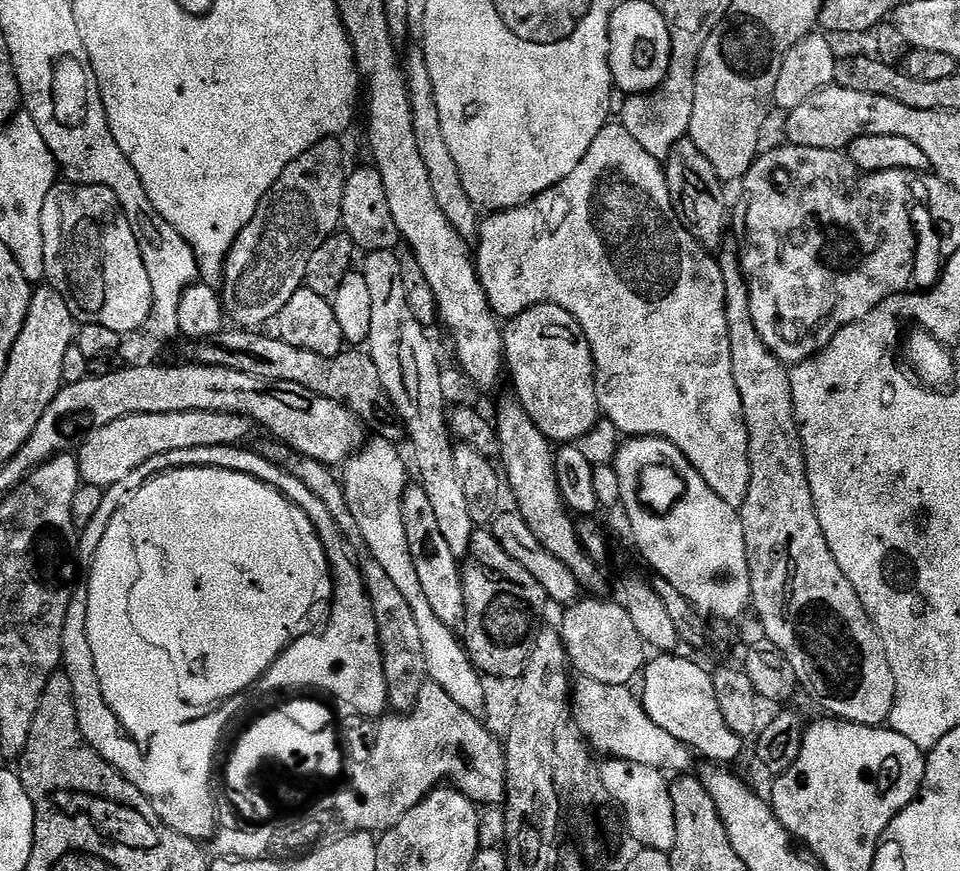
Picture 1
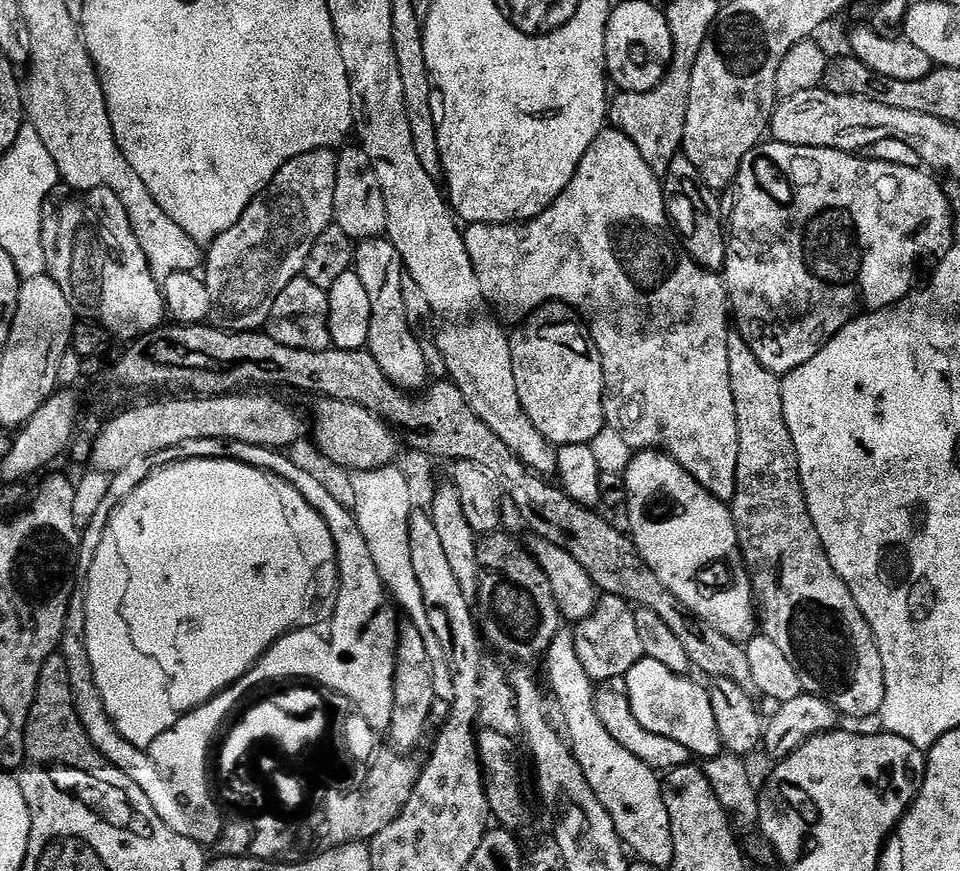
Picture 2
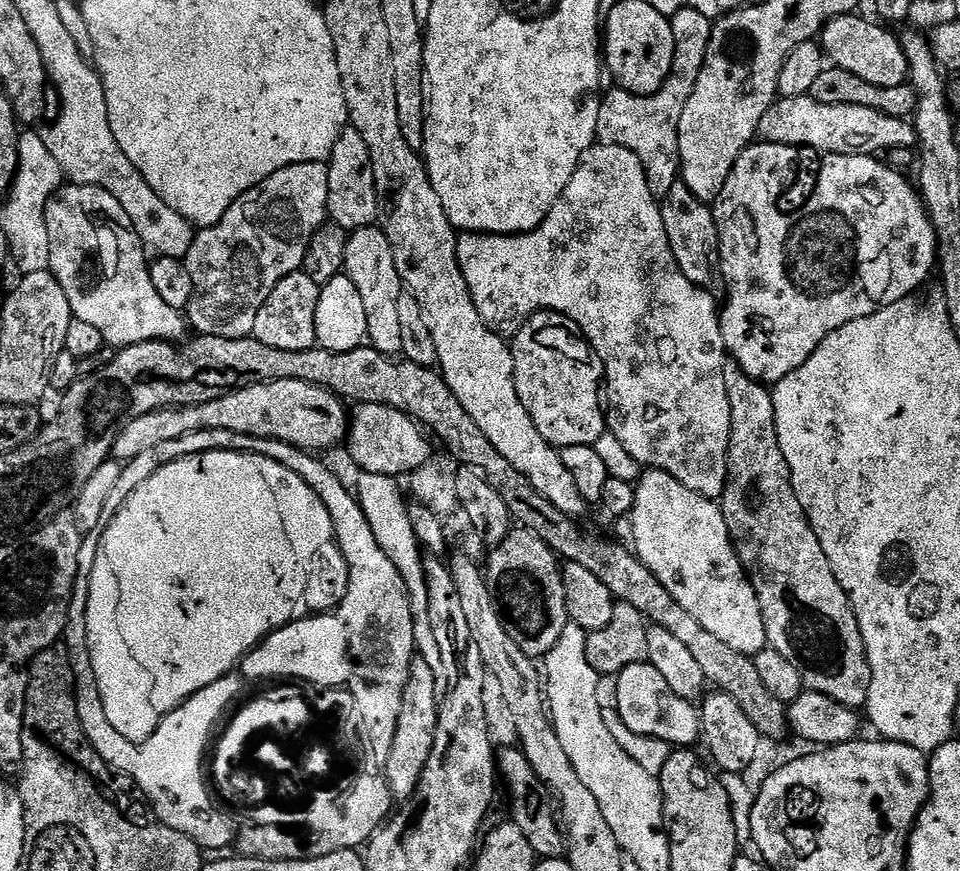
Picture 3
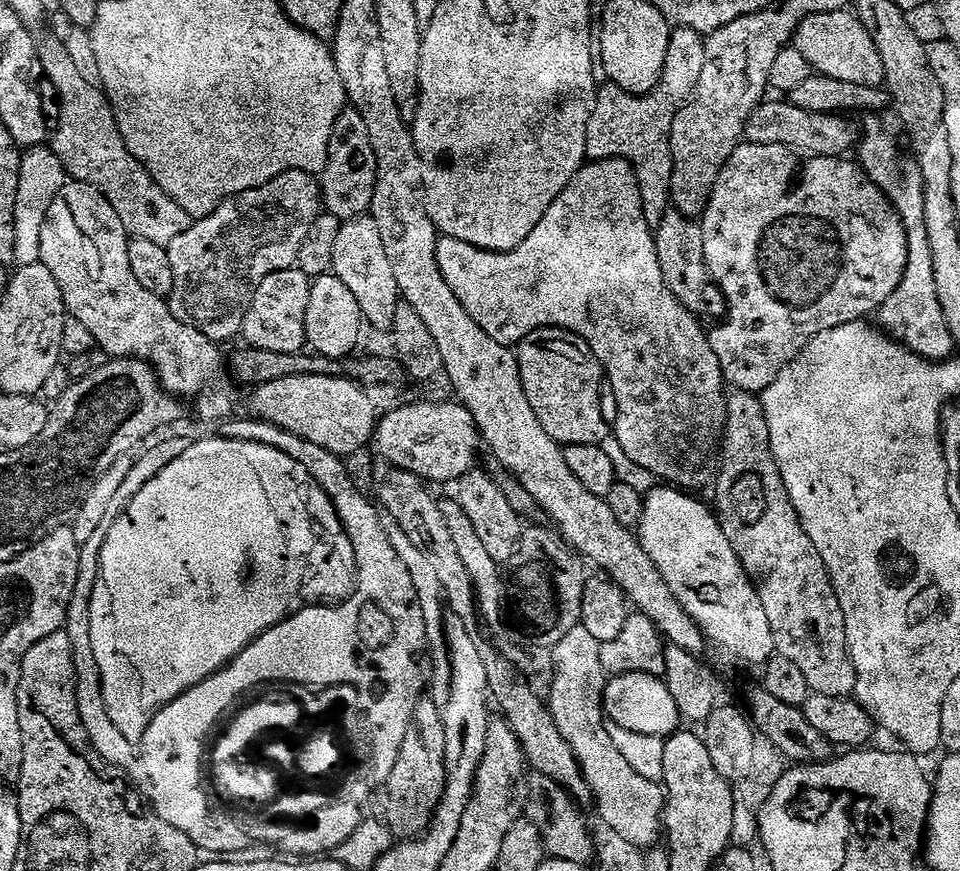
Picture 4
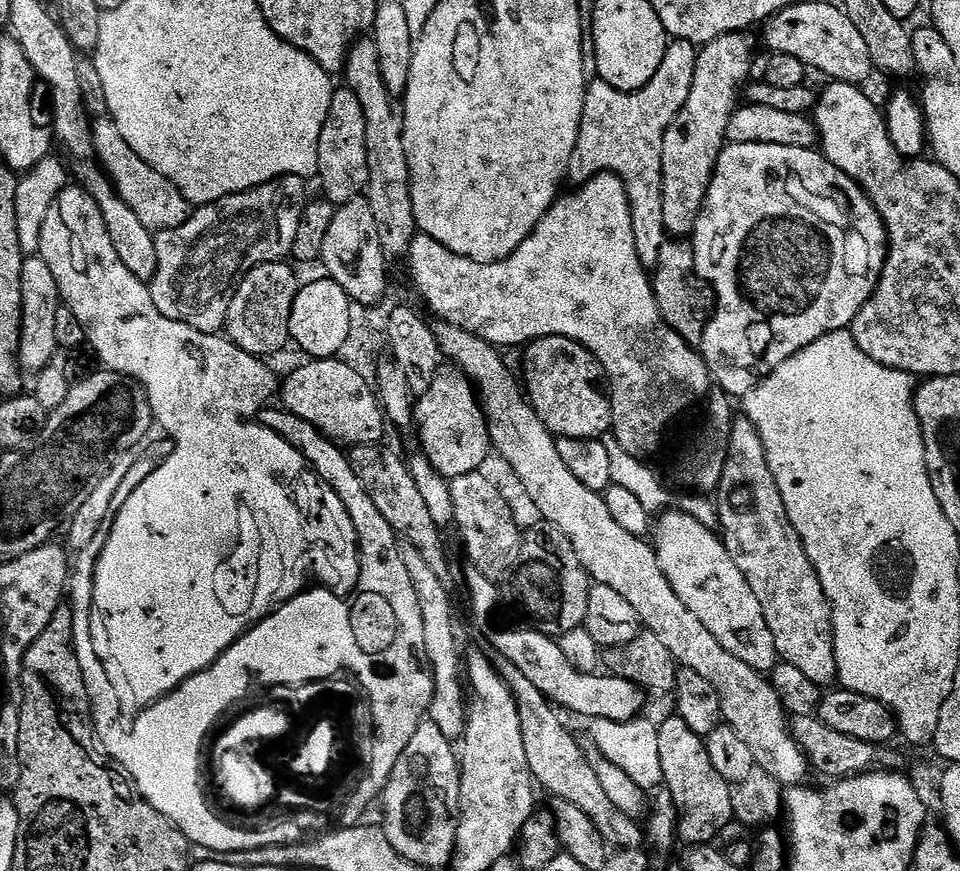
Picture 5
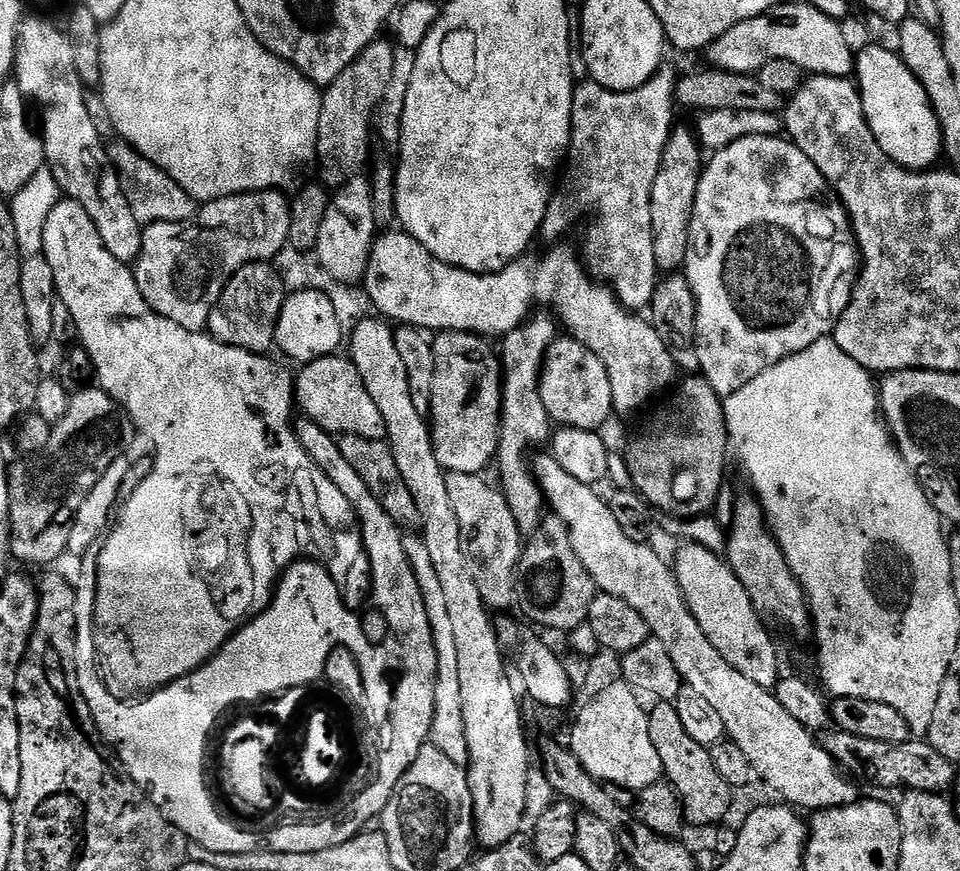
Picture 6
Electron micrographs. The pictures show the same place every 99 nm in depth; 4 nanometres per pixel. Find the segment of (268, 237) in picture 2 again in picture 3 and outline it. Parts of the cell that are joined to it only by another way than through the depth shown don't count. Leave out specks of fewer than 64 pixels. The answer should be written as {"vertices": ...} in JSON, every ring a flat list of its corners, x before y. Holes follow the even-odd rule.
{"vertices":[[302,162,291,164,278,174,270,174,266,182,250,189,242,198,238,198,222,214,222,218,213,228,199,229,192,237,192,245,183,256,186,270,190,270,190,282,194,282,196,295,190,298,186,309,186,320,202,336,217,336,227,340,243,340,251,337,254,330,254,318,258,310,270,298,270,294,290,274,301,271,310,246,312,236,329,219,328,195,330,178,327,163]]}

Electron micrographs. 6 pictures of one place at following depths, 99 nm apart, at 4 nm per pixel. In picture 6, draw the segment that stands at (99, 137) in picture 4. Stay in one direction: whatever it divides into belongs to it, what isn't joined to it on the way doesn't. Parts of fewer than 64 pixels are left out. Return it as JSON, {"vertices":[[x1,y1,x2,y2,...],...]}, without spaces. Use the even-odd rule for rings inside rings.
{"vertices":[[117,139,109,143,107,149,122,190,126,194,126,202,130,202,130,210,134,210,134,218,138,218,141,226,158,222,186,222,196,215,198,201,186,194,186,190,182,190,182,186,178,186,178,182,174,182,170,174,154,166,154,162,150,162,142,154,138,154,138,150,131,148,125,140]]}

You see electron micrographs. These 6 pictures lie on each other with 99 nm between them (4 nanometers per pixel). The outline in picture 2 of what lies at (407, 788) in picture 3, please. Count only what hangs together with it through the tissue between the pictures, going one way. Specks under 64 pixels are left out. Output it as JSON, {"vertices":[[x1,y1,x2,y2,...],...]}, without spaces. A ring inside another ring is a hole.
{"vertices":[[404,622,399,625,400,641,396,643,396,669,394,670,394,714,390,714,390,726,386,739,397,753,412,754,424,740,424,731,428,728,428,719,432,716,432,707,438,704,434,690,434,666,430,662,430,654,426,651,426,642,422,642,422,634,412,623]]}

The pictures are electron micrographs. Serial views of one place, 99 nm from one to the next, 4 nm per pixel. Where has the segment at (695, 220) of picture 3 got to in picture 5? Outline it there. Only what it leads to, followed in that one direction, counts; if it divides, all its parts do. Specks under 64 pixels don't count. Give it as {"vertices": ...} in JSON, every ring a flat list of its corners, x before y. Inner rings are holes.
{"vertices":[[665,242,662,246,662,254,658,254,658,262,651,281,658,302,660,317,687,344,693,346,703,345,706,326,712,321,712,313,716,307,716,298,711,287,703,283,700,277,696,275,694,250,691,243]]}

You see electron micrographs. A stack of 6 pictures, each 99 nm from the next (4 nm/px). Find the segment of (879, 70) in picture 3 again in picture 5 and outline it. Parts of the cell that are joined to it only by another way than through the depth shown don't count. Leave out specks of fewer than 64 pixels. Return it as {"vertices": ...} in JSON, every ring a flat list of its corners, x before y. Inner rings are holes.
{"vertices":[[794,2,767,21,762,31,772,52,794,54,794,58,803,62,805,69,817,68,818,71,832,76,828,78,833,81,860,86,865,83,863,80,868,75,873,75,870,50,866,50,866,42,862,34,858,34,858,26,850,22,843,7]]}

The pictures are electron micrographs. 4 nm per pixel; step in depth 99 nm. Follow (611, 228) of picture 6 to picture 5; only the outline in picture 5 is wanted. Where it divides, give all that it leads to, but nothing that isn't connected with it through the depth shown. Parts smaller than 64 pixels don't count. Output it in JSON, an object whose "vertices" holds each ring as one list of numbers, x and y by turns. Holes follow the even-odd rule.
{"vertices":[[672,40,662,66,658,66,658,74,654,74,652,81,637,92,619,92,606,81,593,79,586,90,578,142,574,146,574,154,570,154,567,179,573,180,573,185,584,184,603,172,613,172,622,178,622,182,628,188,628,201,632,207,632,229,636,235,638,258,648,270,655,269,658,254,662,254,662,246,669,235,666,222,662,218,662,142,666,138,666,130,674,122,682,106,686,106,686,98,690,98,697,55,697,45,689,40]]}

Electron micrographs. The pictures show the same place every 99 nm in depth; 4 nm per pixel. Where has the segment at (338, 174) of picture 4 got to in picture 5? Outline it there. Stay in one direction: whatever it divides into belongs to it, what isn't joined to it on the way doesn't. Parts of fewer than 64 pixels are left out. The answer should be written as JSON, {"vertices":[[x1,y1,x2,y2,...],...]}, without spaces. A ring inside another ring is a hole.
{"vertices":[[347,86,337,87,330,102,330,114,326,114,326,126,322,126,322,138,318,138,318,181,324,187,323,195,337,206,365,195,370,166,366,158,366,114,362,114,362,102]]}

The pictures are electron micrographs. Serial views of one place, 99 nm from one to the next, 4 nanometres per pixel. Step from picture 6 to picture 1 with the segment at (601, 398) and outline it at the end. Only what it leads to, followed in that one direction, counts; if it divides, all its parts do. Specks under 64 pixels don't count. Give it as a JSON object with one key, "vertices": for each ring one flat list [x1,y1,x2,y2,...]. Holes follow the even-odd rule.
{"vertices":[[535,304,522,314,511,317,507,324,503,329,504,358,507,375,512,375,512,384,516,387,515,399,519,400,526,414,530,414,534,426,538,426,549,441,561,445,579,442,602,416,596,397,596,363,592,360,586,334,571,314,562,310,562,306,553,304]]}

